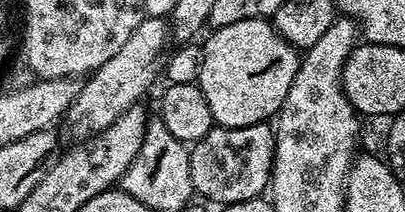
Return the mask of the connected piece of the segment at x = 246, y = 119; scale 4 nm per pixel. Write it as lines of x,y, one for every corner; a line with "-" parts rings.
267,18
233,22
233,26
214,29
210,34
212,36
201,44
203,57
197,83
201,94
205,94
205,102
209,102
215,124
221,128
240,128
270,121
285,102
285,94
289,94
293,78
297,78
300,53
292,44
285,42
285,38
281,38
274,23

